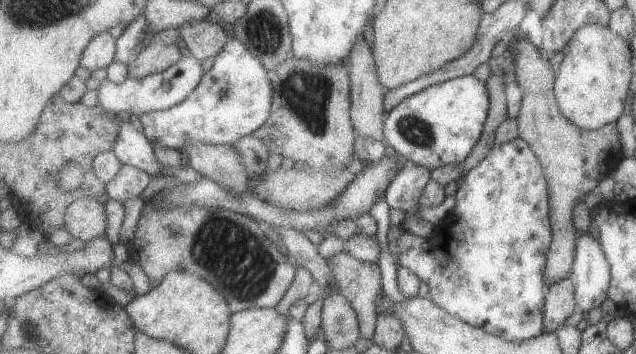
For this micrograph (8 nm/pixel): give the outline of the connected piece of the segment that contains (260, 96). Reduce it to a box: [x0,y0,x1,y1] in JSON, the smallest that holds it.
[139,34,275,151]

